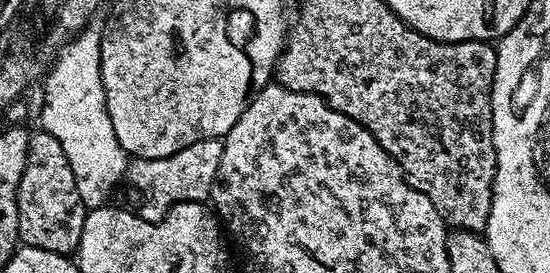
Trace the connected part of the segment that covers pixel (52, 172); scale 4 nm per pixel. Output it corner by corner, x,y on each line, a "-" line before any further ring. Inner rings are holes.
33,133
28,143
28,167
18,184
18,228
20,242
42,248
46,252
72,256
79,251
84,227
86,204
80,195
80,185
74,180
70,160
62,152
62,144
54,136

